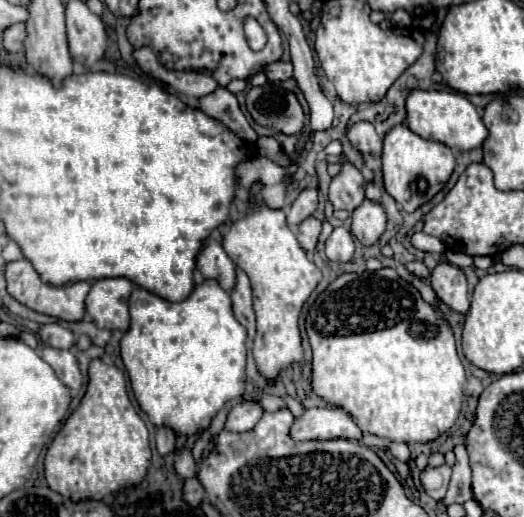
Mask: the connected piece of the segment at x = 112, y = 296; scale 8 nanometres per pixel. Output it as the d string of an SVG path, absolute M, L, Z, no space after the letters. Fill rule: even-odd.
M126 278L98 280L86 298L86 312L98 328L126 332L130 328L128 300L132 290L134 284Z

